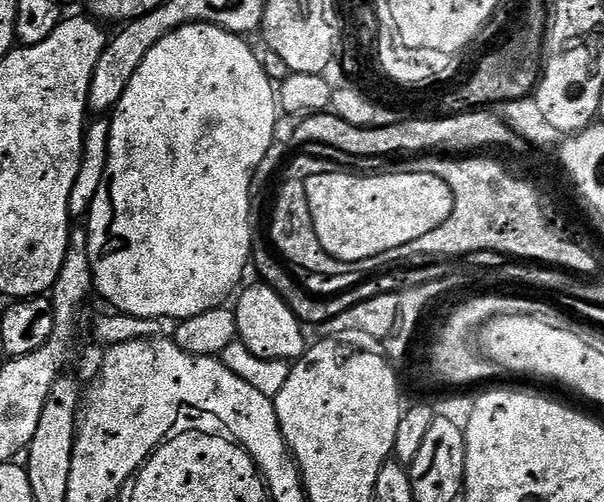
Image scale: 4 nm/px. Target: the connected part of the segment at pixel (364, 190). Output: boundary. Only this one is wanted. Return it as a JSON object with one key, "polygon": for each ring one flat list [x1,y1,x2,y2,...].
{"polygon":[[314,174,304,185,318,242,334,258,347,264,369,260,374,254,406,246,406,242,438,230,454,210,450,186,442,178,434,178,434,174]]}

